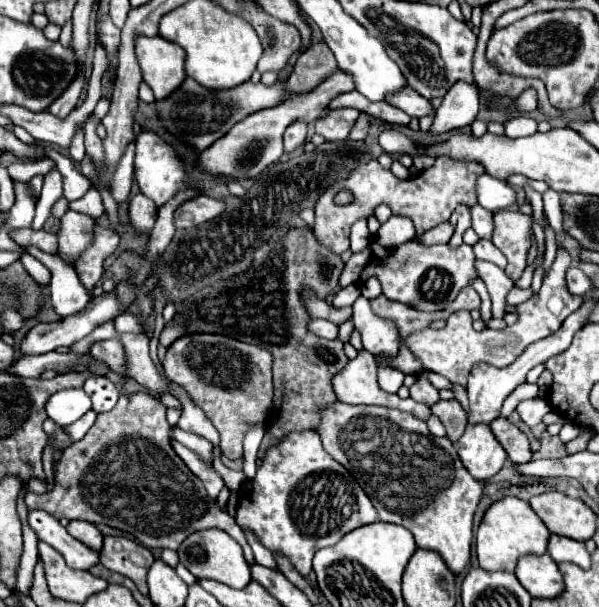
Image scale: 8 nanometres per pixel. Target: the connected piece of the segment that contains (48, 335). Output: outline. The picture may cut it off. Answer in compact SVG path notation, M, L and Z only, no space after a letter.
M113 294L95 296L93 300L89 300L89 304L81 312L77 312L77 314L73 314L69 318L63 318L63 320L57 320L57 322L51 322L51 324L37 324L37 326L33 326L27 332L27 336L21 340L19 350L21 350L23 356L45 354L45 352L51 352L51 350L59 350L63 346L75 344L79 338L85 338L85 334L95 330L105 320L115 320L115 318L117 318L117 298Z

